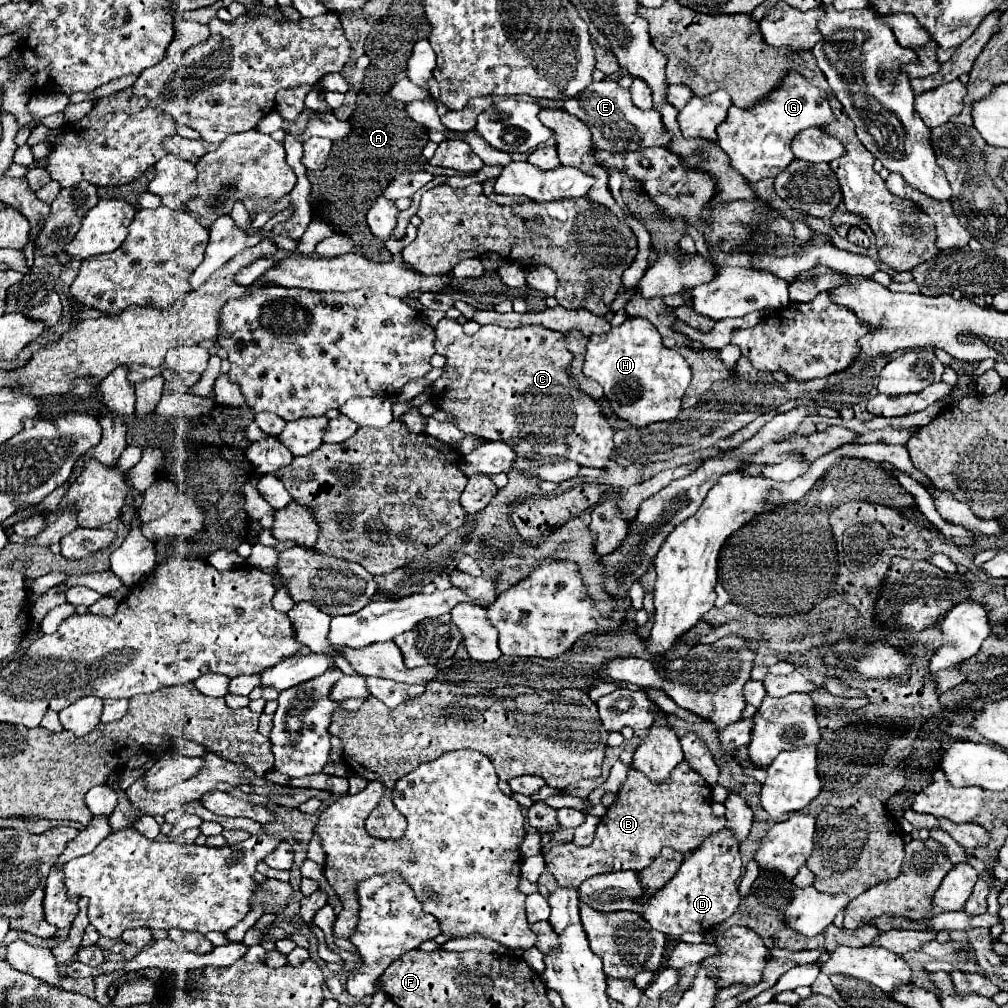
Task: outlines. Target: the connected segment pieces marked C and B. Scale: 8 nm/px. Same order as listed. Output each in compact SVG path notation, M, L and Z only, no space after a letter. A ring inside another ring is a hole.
M443 318L435 326L435 350L447 358L445 372L433 384L431 398L441 410L455 416L455 424L465 434L477 434L487 440L505 440L517 448L521 458L535 456L565 456L581 466L605 468L613 454L615 430L599 412L599 406L579 390L571 374L573 354L567 350L567 338L561 332L545 326L481 326L475 336L467 336L457 320Z
M687 760L677 764L669 784L649 784L641 772L629 770L615 804L607 808L607 814L597 826L595 840L585 848L575 846L573 842L555 846L545 856L545 862L551 874L557 876L559 886L577 888L583 880L595 874L615 870L643 870L659 856L664 847L677 852L691 852L705 840L705 836L721 830L726 821L724 816L717 817L711 812L711 786L699 772L691 768Z

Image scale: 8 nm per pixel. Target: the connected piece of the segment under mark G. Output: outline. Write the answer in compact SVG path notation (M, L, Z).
M789 72L779 90L773 94L775 96L769 96L765 104L757 104L757 108L751 110L741 110L732 105L727 120L717 128L717 144L729 156L729 166L735 168L749 182L775 178L795 158L791 152L793 136L803 128L819 128L821 124L833 120L827 94L807 84L807 80L801 78L797 72Z

